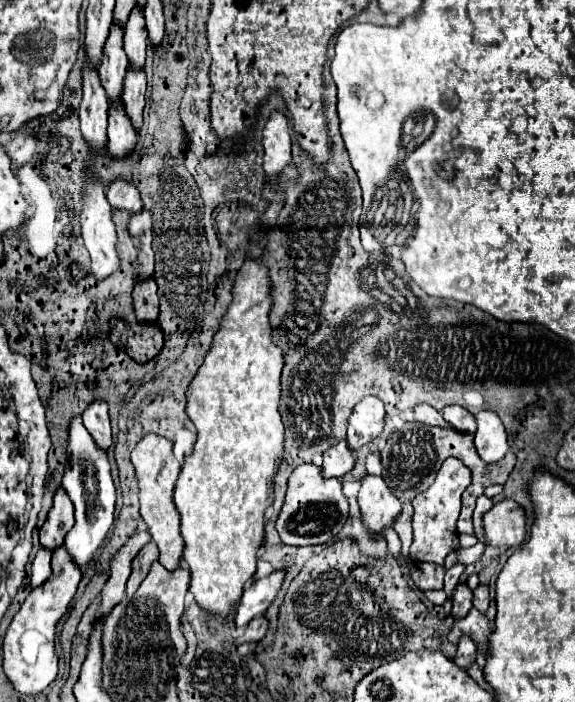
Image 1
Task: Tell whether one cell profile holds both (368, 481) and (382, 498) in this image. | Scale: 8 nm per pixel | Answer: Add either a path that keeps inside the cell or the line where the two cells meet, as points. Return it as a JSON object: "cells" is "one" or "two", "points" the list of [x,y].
{"cells":"one","points":[[368,499]]}

